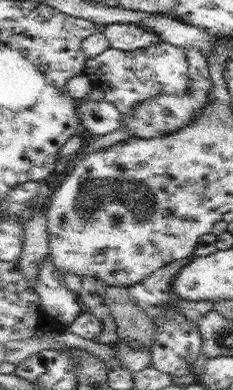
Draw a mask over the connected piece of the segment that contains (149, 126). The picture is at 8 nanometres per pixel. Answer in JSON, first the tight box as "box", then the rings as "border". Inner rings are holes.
{"box":[125,49,215,139],"border":[[[197,49],[193,53],[190,64],[193,85],[191,85],[189,93],[185,93],[185,95],[161,93],[159,97],[147,99],[147,101],[137,105],[131,115],[125,114],[125,127],[129,129],[132,135],[130,139],[155,139],[175,135],[201,119],[201,114],[205,112],[205,108],[211,106],[211,96],[215,92],[210,62],[202,51]]]}

